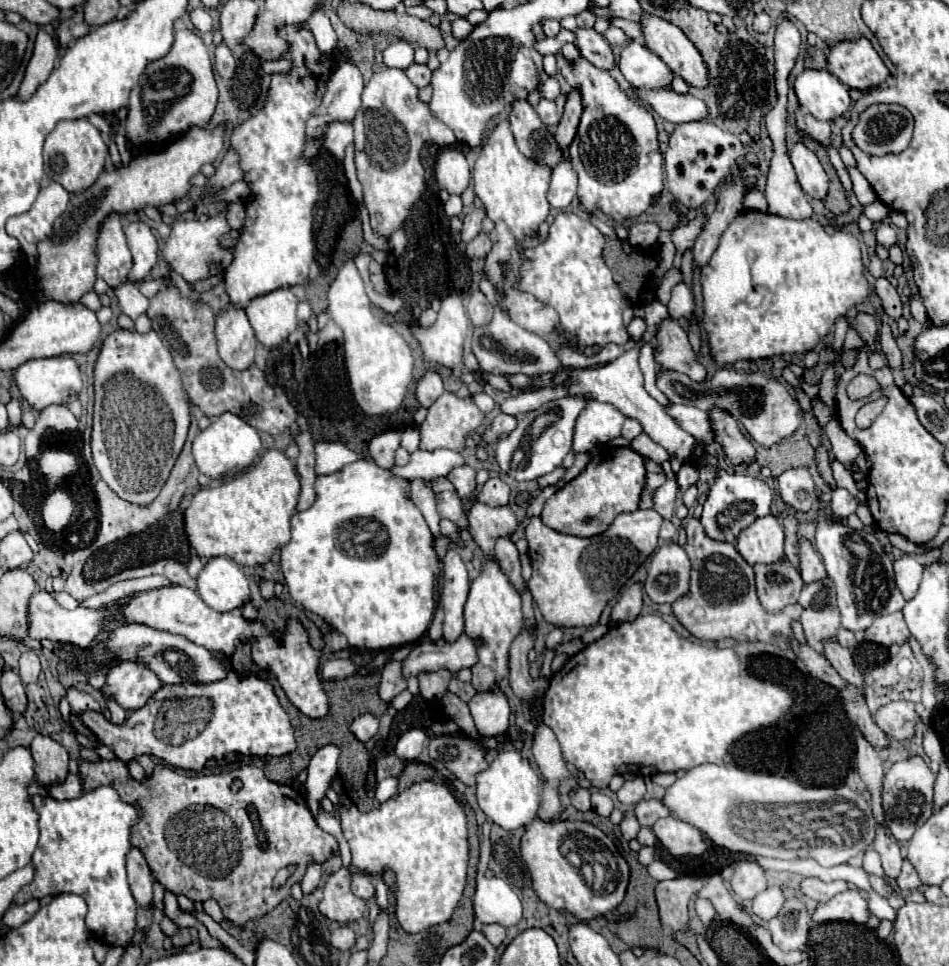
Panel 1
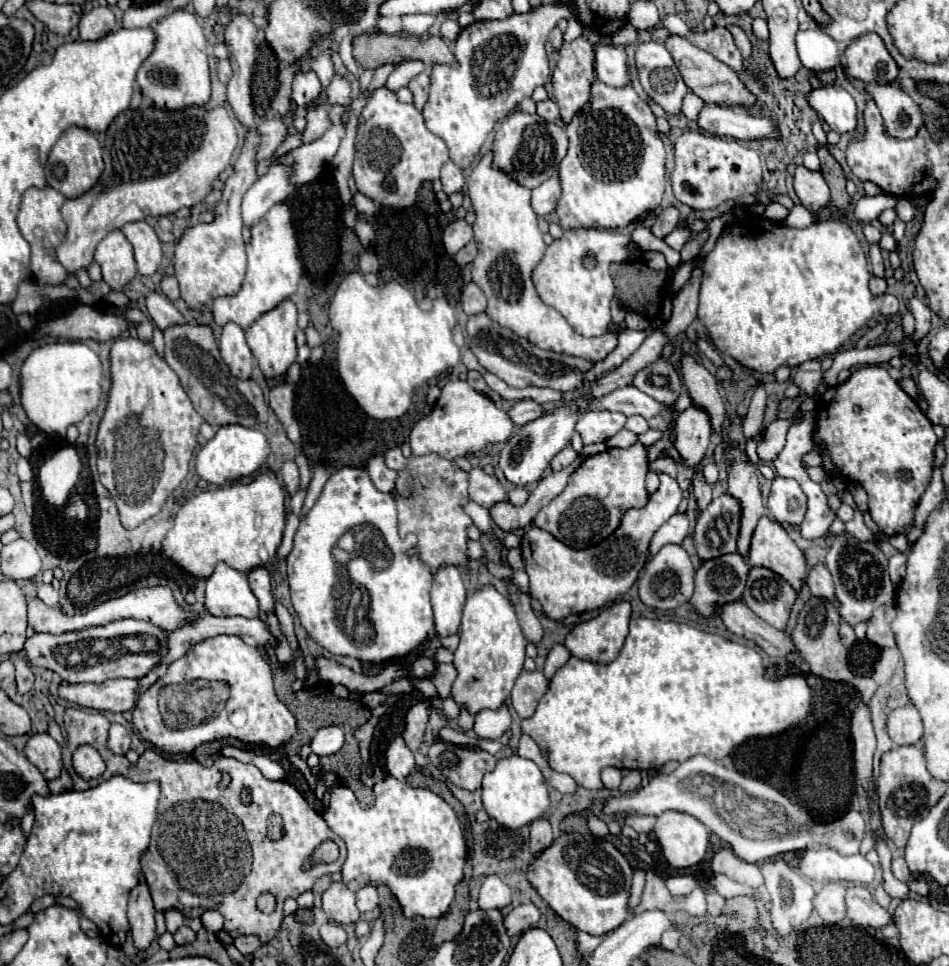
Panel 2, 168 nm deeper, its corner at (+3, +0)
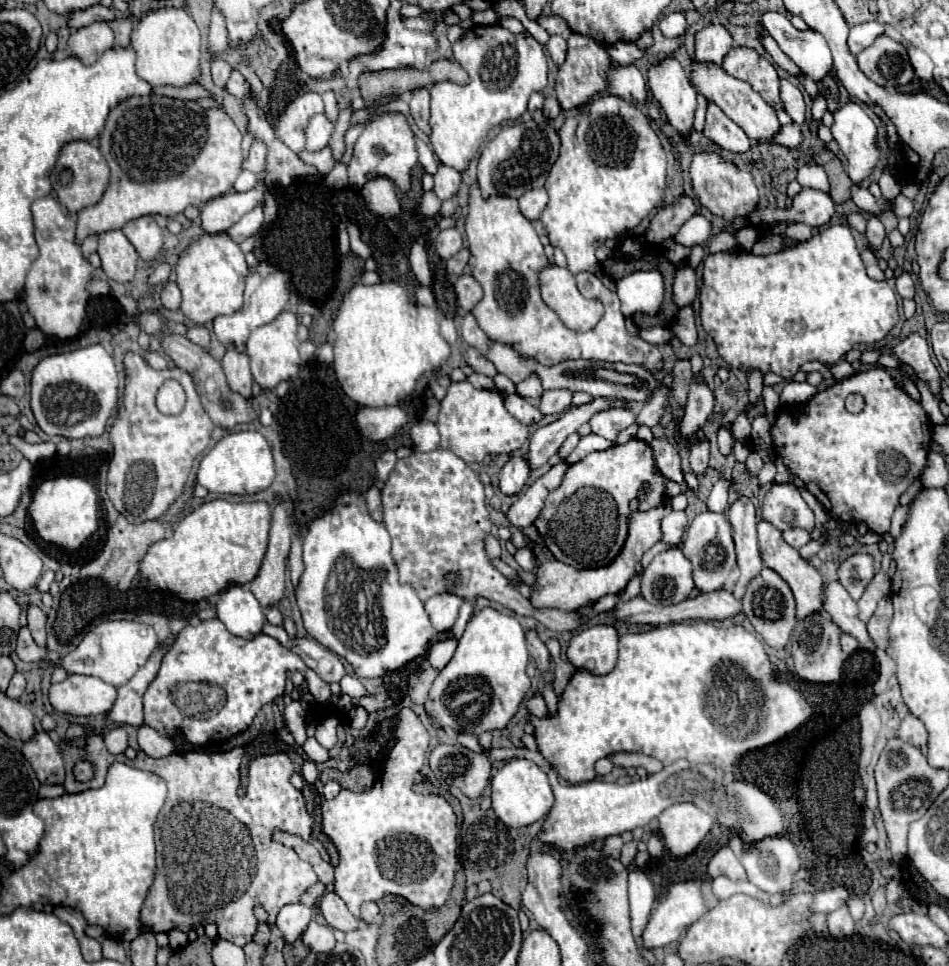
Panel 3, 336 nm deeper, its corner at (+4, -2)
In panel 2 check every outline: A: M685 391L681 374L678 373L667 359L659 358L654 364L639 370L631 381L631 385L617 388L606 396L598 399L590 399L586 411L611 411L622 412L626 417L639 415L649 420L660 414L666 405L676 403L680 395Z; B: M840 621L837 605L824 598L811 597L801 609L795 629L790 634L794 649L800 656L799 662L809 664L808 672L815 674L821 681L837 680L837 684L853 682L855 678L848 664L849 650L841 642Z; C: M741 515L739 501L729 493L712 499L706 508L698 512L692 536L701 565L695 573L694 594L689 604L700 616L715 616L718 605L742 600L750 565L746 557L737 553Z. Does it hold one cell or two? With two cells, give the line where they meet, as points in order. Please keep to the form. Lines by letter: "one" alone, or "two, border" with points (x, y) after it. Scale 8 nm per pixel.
A: two, border (630, 386), (634, 385), (664, 406)
B: one
C: two, border (736, 553), (725, 553), (701, 563)

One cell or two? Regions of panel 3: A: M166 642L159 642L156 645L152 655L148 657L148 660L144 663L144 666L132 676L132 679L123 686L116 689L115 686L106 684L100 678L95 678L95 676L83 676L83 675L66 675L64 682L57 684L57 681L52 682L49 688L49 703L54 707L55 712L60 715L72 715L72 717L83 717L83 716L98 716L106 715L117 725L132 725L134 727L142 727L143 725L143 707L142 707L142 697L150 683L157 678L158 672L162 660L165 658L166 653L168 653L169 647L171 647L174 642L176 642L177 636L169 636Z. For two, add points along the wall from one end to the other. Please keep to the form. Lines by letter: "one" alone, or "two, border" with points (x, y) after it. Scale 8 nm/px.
A: two, border (118, 689), (117, 696), (106, 712), (106, 715)

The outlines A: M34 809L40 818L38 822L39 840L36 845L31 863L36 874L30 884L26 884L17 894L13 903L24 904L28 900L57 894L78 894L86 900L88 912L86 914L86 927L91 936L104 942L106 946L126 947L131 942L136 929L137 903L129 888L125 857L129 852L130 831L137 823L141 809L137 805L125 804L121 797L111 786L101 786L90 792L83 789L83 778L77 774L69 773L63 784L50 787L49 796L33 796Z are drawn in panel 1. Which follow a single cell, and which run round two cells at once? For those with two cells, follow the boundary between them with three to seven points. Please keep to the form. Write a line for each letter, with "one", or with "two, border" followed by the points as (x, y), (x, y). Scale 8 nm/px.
A: two, border (85, 792), (69, 799), (56, 799), (49, 795)

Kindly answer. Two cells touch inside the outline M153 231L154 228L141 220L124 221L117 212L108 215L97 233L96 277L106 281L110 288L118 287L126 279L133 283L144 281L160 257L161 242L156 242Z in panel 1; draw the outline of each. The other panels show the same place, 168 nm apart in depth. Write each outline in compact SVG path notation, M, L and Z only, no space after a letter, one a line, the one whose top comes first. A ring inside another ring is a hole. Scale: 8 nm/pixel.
M117 212L108 215L98 228L95 273L110 288L124 282L132 269L132 256L123 229L124 220Z
M141 220L124 221L123 229L133 260L127 280L140 283L159 260L161 242L156 242L154 228Z

